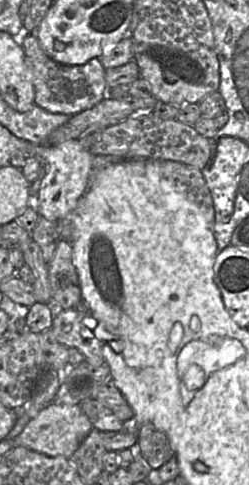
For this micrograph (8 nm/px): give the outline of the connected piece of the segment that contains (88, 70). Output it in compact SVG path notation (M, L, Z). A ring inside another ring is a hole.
M29 33L21 42L25 62L33 75L35 105L50 113L73 116L101 102L107 94L105 71L100 58L92 58L83 65L64 65L50 58L42 49L36 34Z

